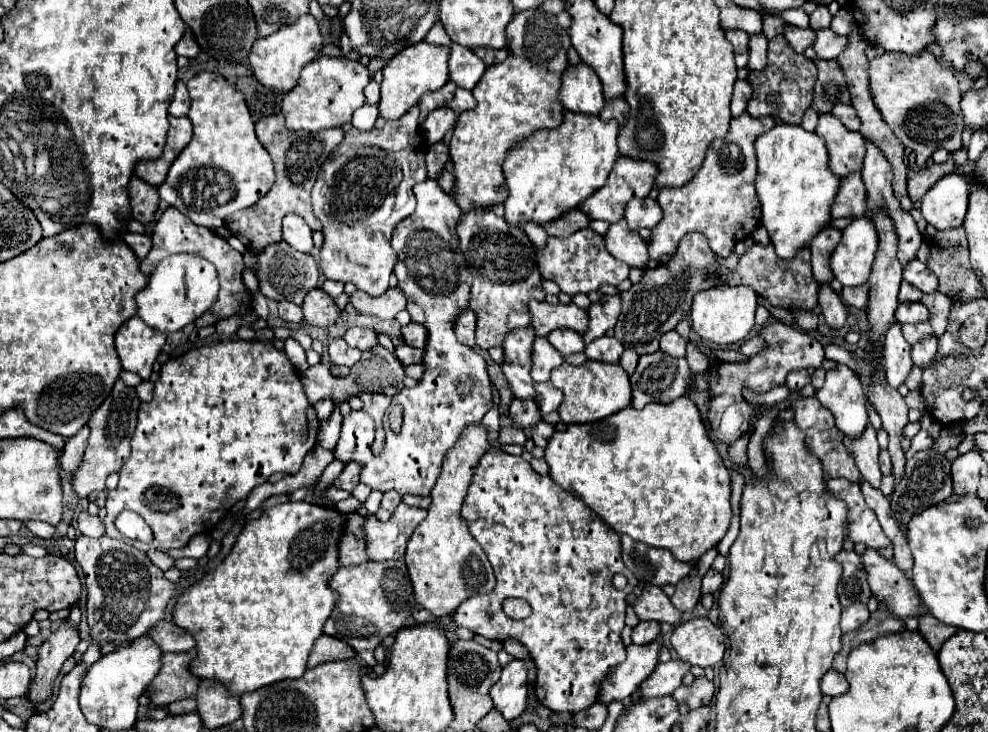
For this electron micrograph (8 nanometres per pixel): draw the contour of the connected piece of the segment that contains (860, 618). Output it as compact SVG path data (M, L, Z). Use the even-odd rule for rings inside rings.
M854 602L852 606L844 608L844 612L842 612L842 632L846 634L846 632L858 630L864 622L868 622L868 618L870 618L868 608L860 602Z

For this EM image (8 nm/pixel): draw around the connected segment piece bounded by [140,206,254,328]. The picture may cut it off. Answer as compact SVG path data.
M170 206L170 208L166 208L166 212L160 216L160 220L154 226L154 232L152 232L152 250L148 252L148 256L144 260L140 260L140 270L144 274L150 274L162 258L178 254L178 252L198 254L198 256L210 260L216 266L218 276L220 276L220 294L218 294L218 300L214 302L214 306L200 320L196 320L198 328L212 326L212 324L216 324L216 322L220 322L224 318L230 318L230 316L250 314L254 310L252 308L252 294L242 284L242 268L244 268L242 254L236 252L234 248L230 248L230 244L222 236L218 236L216 232L212 232L212 230L208 230L204 226L196 226L196 224L188 222L188 218L184 218L184 214L180 214L176 208Z

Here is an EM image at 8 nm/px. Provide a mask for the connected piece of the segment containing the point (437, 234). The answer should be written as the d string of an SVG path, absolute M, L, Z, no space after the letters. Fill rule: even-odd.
M426 180L414 186L414 194L418 198L416 212L402 220L394 234L392 234L392 248L398 254L398 262L394 268L394 274L398 278L398 286L402 292L408 296L408 306L406 310L412 316L412 322L426 326L428 330L428 342L424 346L424 376L418 380L414 388L400 390L396 398L392 398L392 404L402 404L404 406L404 424L398 434L394 434L388 426L388 416L384 418L384 430L386 430L386 446L380 456L372 452L372 442L374 442L374 432L376 426L372 418L368 418L366 412L350 412L344 416L342 422L342 436L334 448L334 456L340 462L360 462L362 464L362 474L360 482L368 484L372 490L388 492L396 490L400 494L416 494L416 496L428 496L432 486L436 484L436 478L440 474L442 458L444 454L454 446L458 440L460 432L468 424L478 424L482 416L492 408L492 388L490 388L490 376L486 372L486 362L484 358L460 344L456 340L456 334L452 330L452 322L456 322L456 314L460 310L468 308L468 296L470 296L470 286L472 286L472 274L464 262L462 250L460 250L460 240L456 238L456 222L462 216L460 206L456 200L446 194L436 180Z

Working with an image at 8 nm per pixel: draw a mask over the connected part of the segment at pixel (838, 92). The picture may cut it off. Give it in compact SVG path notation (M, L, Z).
M816 58L814 64L818 68L814 110L830 112L836 104L850 104L848 84L844 72L840 70L840 64L836 60L824 60L824 58Z

